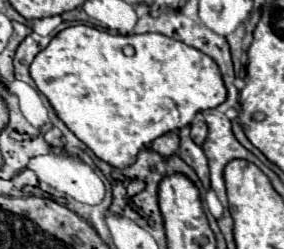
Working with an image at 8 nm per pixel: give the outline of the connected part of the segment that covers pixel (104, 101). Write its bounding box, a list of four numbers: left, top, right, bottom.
[31,24,227,168]

